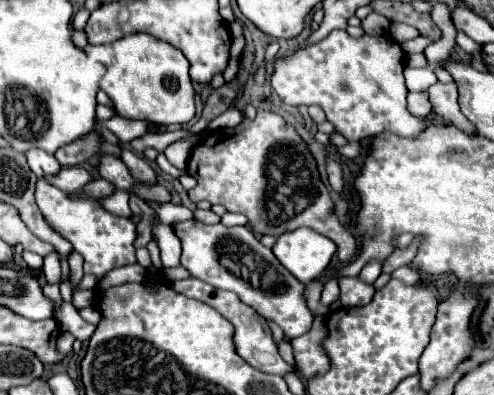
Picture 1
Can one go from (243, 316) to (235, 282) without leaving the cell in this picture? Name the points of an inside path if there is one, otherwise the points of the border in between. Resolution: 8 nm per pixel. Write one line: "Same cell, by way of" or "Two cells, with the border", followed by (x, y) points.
Two cells, with the border (208, 283), (210, 286), (214, 286), (214, 288), (234, 292), (244, 304), (253, 308), (259, 316), (263, 316), (267, 320)

